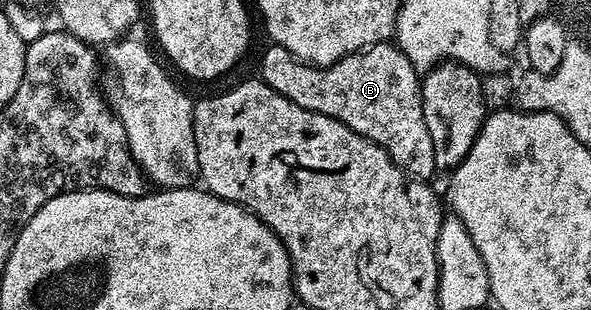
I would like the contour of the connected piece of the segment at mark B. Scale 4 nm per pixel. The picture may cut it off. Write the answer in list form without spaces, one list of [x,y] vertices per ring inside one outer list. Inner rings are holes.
[[[379,41],[326,67],[308,65],[280,45],[268,46],[263,53],[261,80],[270,89],[297,103],[297,107],[340,121],[357,135],[380,145],[408,177],[436,176],[433,139],[429,139],[423,114],[421,77],[398,45]]]

